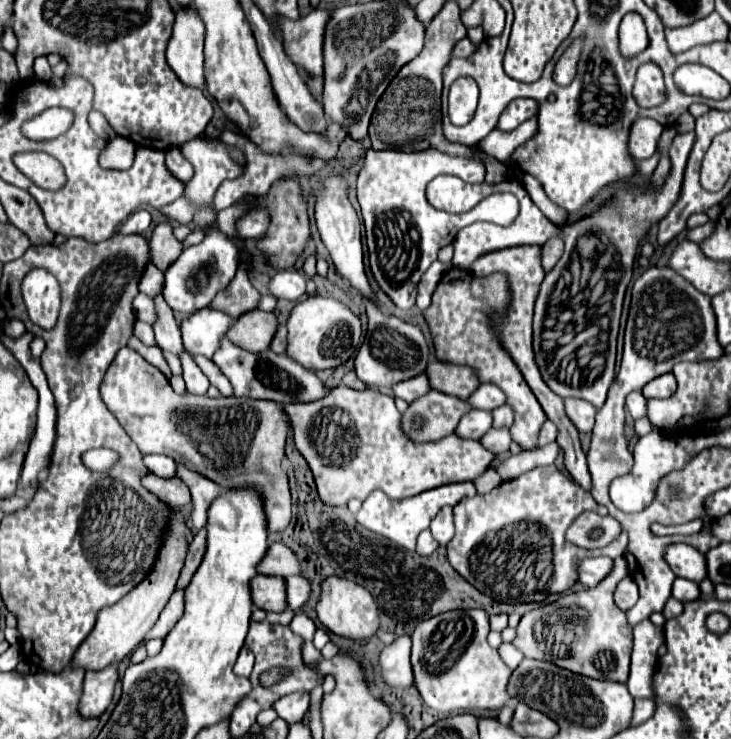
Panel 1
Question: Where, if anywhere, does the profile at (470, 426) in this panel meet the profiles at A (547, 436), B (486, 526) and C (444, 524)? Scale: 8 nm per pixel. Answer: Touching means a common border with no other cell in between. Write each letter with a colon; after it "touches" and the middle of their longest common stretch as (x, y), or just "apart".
A: apart
B: apart
C: apart

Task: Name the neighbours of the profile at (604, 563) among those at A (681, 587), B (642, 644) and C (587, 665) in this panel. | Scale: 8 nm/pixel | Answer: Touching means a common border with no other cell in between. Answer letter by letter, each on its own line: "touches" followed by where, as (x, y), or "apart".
A: apart
B: apart
C: touches (606, 575)

